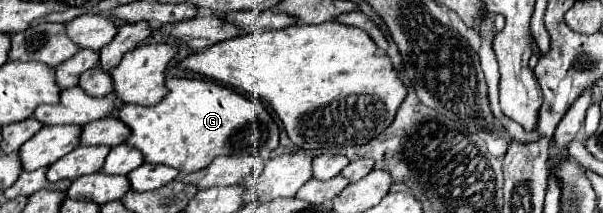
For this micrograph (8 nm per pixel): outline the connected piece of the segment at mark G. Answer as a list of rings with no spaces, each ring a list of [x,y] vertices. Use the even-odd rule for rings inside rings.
[[[168,78],[166,80],[168,94],[154,104],[152,108],[148,106],[134,106],[126,104],[120,108],[120,120],[132,130],[130,138],[126,140],[128,146],[138,148],[144,154],[144,160],[150,164],[166,164],[172,166],[180,172],[198,172],[206,168],[216,156],[248,156],[248,154],[258,154],[258,136],[262,136],[260,130],[260,120],[258,120],[258,110],[264,110],[266,118],[266,108],[256,100],[246,100],[242,94],[208,82],[208,80],[198,80],[198,78]]]

